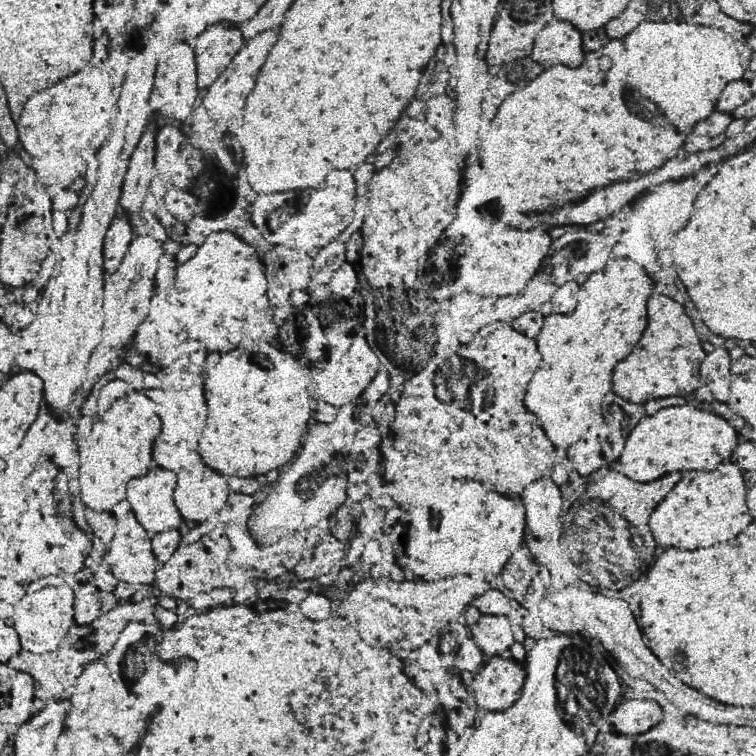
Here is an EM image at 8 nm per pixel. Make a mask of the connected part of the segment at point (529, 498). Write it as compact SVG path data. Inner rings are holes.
M544 476L528 484L520 492L520 500L524 504L528 530L534 536L548 534L562 508L560 488L550 480L550 476Z

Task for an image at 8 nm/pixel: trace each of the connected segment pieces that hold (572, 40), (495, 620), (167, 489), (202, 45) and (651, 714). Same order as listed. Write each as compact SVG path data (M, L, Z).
M552 18L532 36L530 58L540 66L574 66L580 56L580 36L582 34L572 24Z
M482 616L472 628L472 642L486 656L498 656L514 644L512 626L506 616Z
M152 468L148 476L140 478L140 480L132 480L126 488L126 506L130 508L130 512L136 516L138 524L150 534L164 534L168 530L176 530L182 526L182 518L172 502L172 494L174 494L174 486L176 486L176 478L172 472L166 472L162 468Z
M216 24L200 32L194 40L198 88L208 88L218 78L218 74L228 68L230 60L242 46L244 38L240 28Z
M624 700L610 716L612 726L624 734L640 734L662 720L662 706L652 700Z

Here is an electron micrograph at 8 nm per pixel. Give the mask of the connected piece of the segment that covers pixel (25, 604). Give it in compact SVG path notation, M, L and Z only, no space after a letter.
M58 584L54 588L42 588L32 594L24 594L10 616L12 626L22 642L22 648L32 654L52 652L60 644L60 640L66 636L70 626L74 624L72 604L74 604L74 594L64 584Z

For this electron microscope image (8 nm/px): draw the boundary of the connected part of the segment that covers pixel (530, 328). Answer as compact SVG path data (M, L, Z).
M532 310L532 312L524 312L520 318L516 318L512 322L512 328L520 334L526 334L528 338L536 338L540 334L540 328L542 328L542 314L538 310Z

